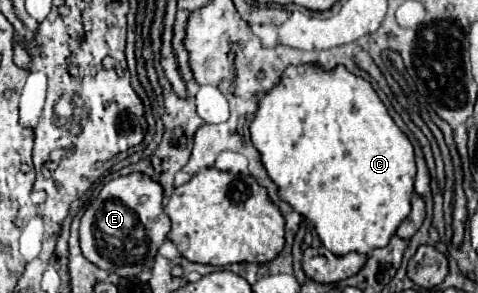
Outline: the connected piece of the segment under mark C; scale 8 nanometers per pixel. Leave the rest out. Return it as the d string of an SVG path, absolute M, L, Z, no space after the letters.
M304 63L304 65L288 65L280 77L280 81L262 95L262 99L258 101L258 109L254 113L254 119L250 123L250 139L252 145L256 147L256 151L262 157L262 165L268 173L268 177L276 183L278 187L278 195L294 209L298 211L304 219L312 221L322 245L326 249L330 249L332 253L338 255L346 255L346 253L370 253L378 247L386 247L390 237L396 233L398 225L408 217L410 213L410 199L414 195L414 177L416 177L416 161L414 161L414 147L408 139L408 135L394 123L394 119L390 117L386 105L380 101L378 93L372 89L372 85L362 79L356 77L354 73L350 73L344 65L336 65L334 69L324 69L318 63Z

